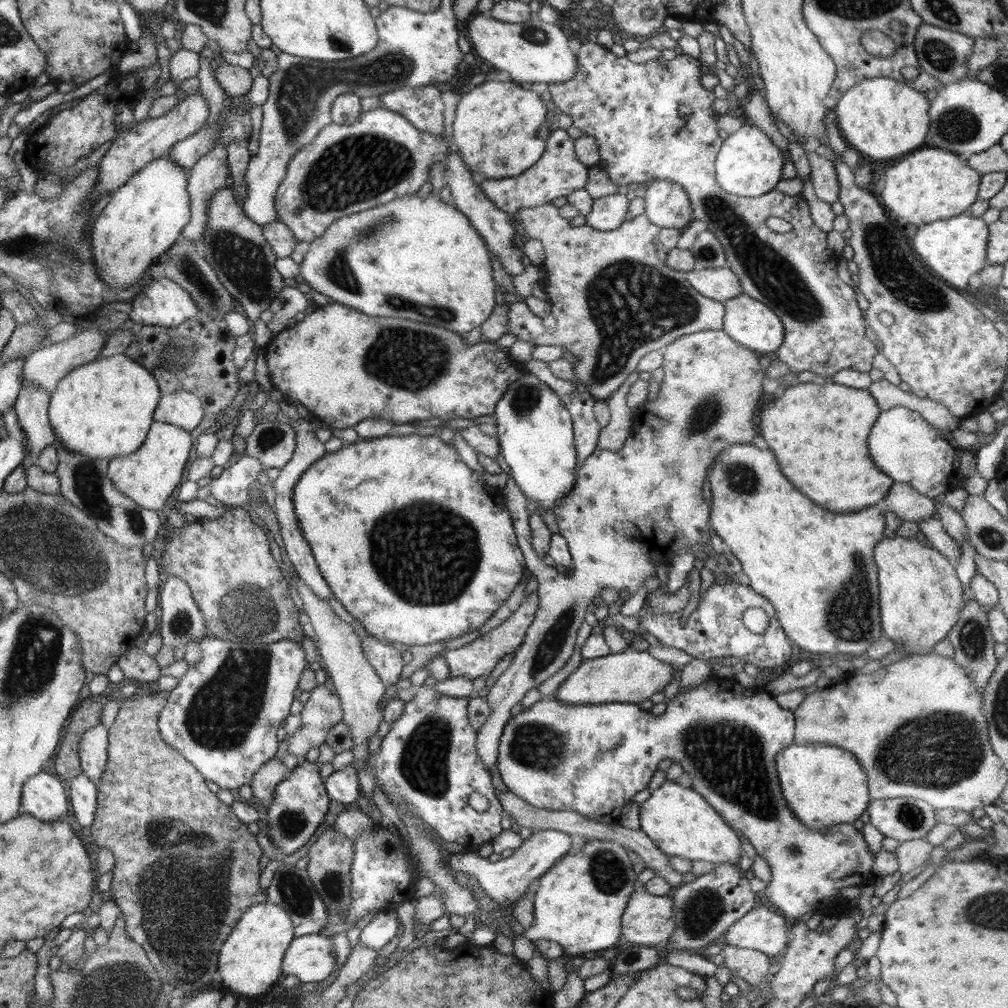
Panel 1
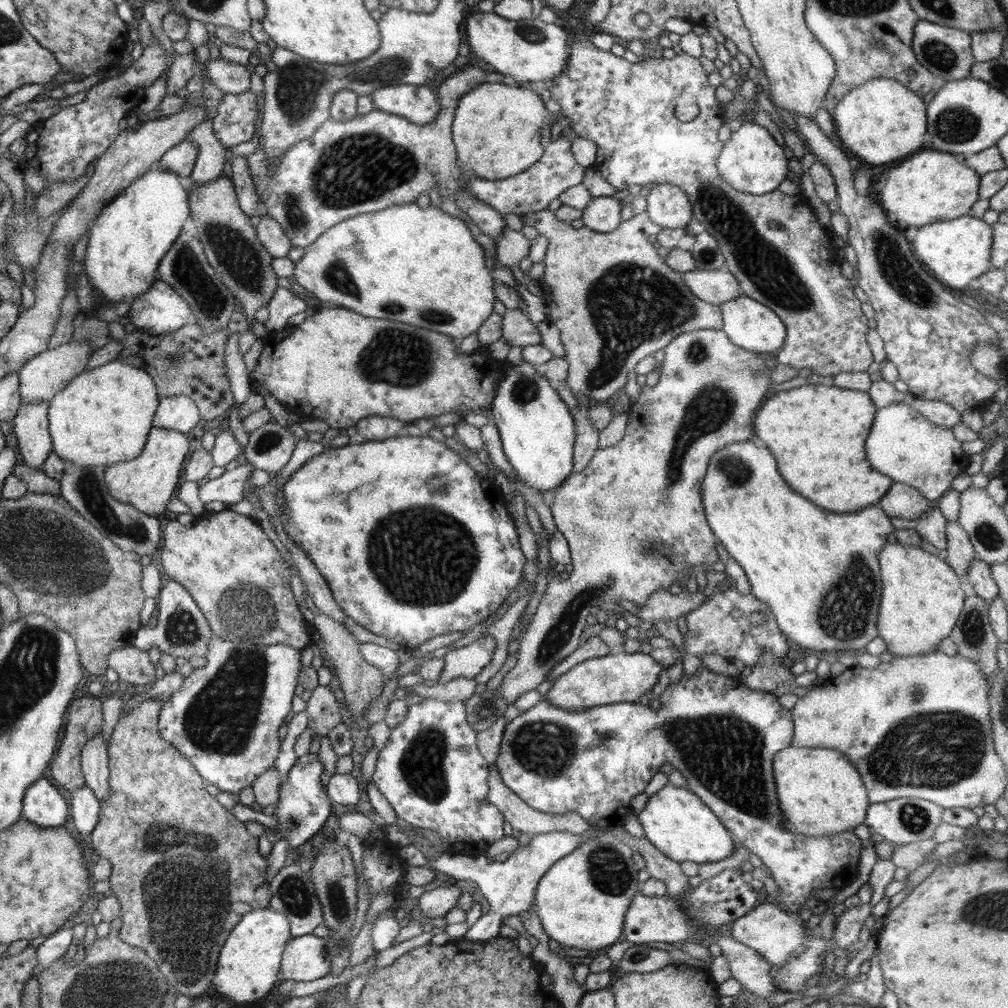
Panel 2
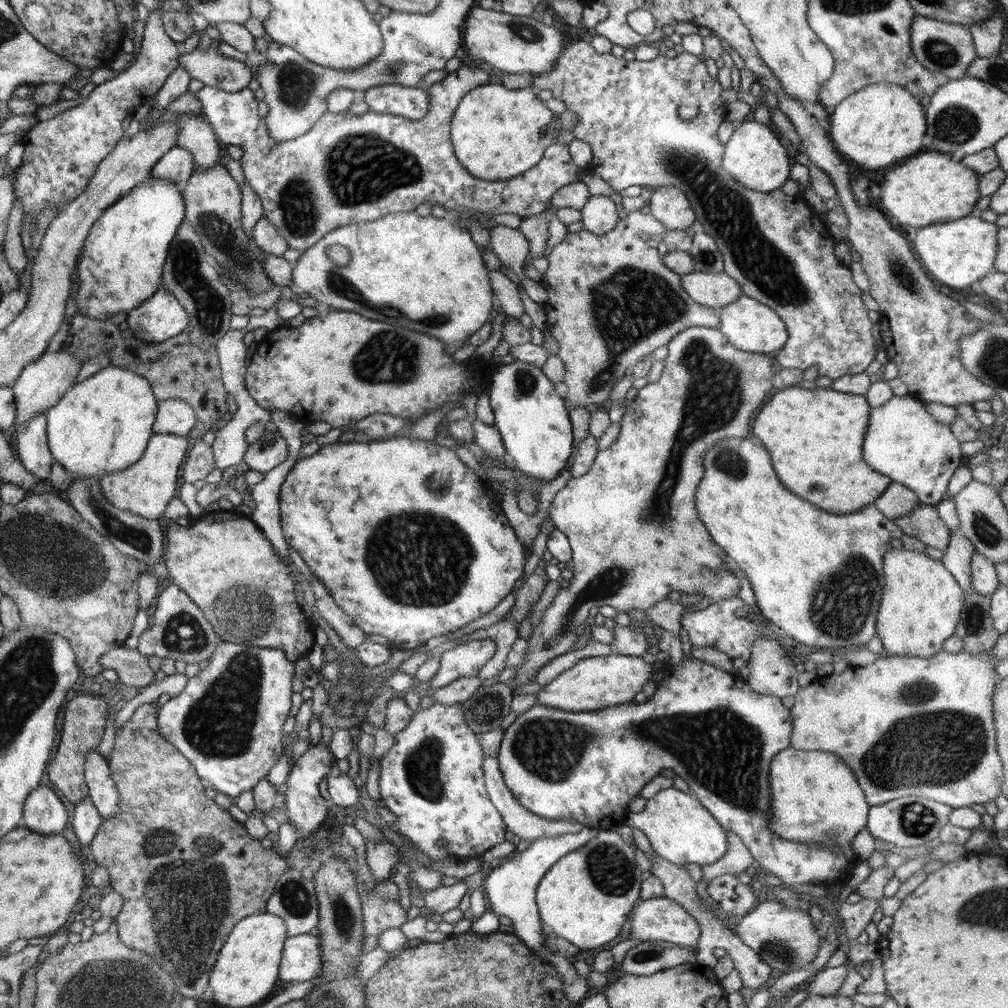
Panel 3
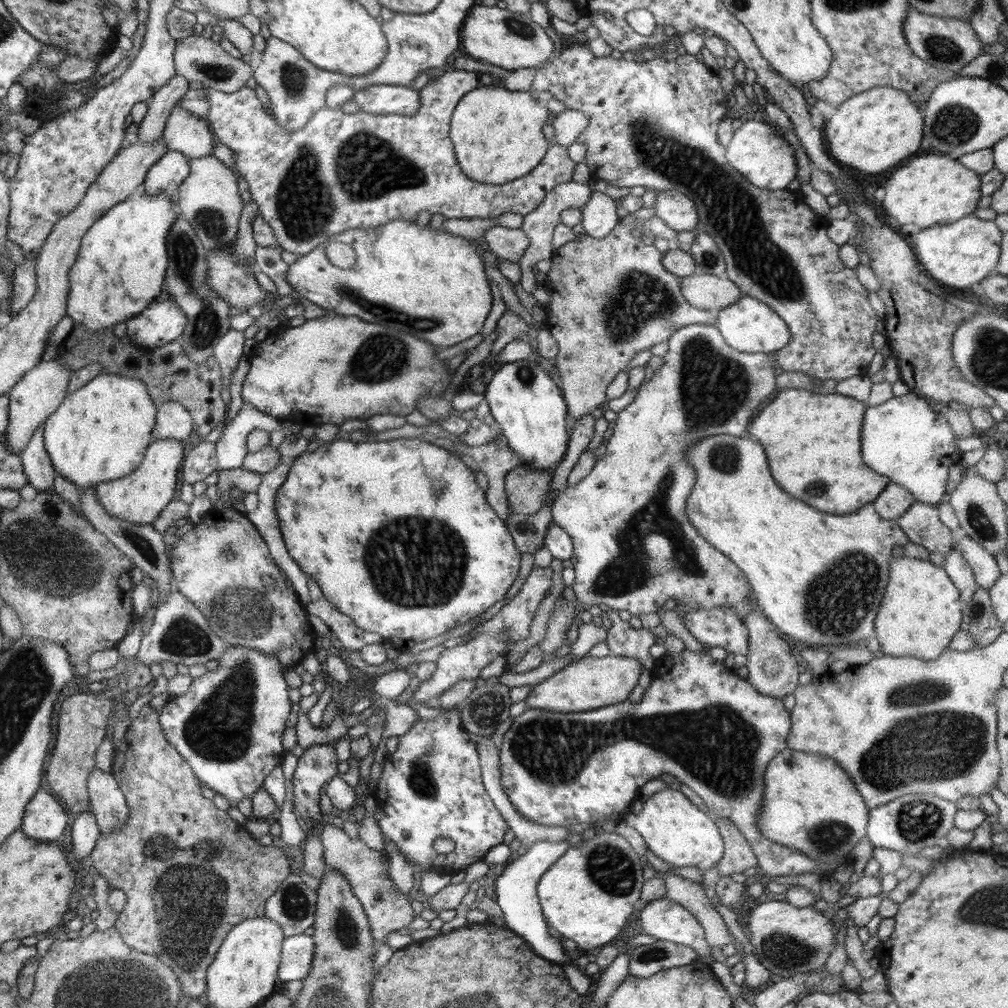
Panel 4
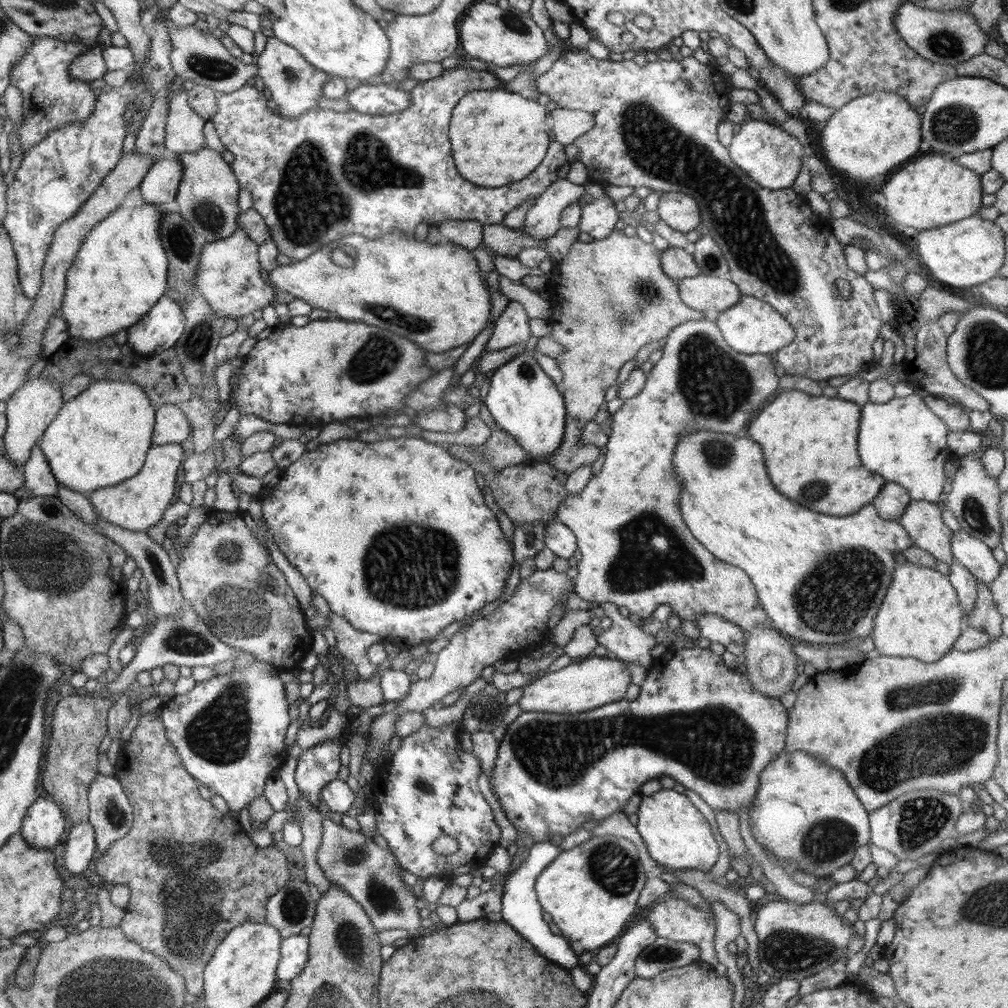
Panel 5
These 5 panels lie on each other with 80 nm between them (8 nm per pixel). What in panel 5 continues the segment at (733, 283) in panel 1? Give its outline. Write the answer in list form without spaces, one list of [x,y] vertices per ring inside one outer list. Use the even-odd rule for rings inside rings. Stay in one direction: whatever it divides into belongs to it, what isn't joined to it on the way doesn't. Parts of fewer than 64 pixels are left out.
[[[699,275],[680,281],[679,295],[682,302],[700,312],[724,312],[740,300],[741,290],[729,279]]]

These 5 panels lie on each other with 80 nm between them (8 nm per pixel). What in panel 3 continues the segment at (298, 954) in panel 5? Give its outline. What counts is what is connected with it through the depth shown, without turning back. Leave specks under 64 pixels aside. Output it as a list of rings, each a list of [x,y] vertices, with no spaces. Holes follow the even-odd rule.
[[[310,933],[289,936],[284,943],[279,966],[282,980],[306,982],[319,976],[322,967],[319,938]]]

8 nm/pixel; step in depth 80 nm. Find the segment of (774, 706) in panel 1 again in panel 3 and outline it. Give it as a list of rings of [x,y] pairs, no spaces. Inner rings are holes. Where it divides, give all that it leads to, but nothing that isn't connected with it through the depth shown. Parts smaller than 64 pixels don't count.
[[[684,657],[682,662],[677,665],[668,663],[663,664],[663,667],[664,678],[662,678],[662,682],[656,685],[656,694],[654,694],[648,702],[642,702],[642,704],[630,702],[608,706],[607,708],[604,707],[596,711],[569,712],[536,703],[530,710],[524,712],[524,714],[520,714],[520,716],[512,722],[512,725],[503,732],[501,748],[498,750],[498,756],[496,758],[500,772],[503,774],[503,781],[514,795],[514,798],[516,798],[526,810],[534,812],[534,815],[538,815],[542,818],[552,821],[576,821],[585,827],[598,830],[610,830],[612,827],[624,823],[624,820],[627,819],[630,813],[628,803],[634,796],[639,796],[644,785],[650,782],[654,776],[660,775],[660,772],[662,772],[664,768],[670,768],[670,770],[674,770],[675,774],[680,776],[682,780],[686,781],[686,784],[688,784],[691,790],[691,794],[696,796],[706,810],[709,810],[710,814],[714,816],[714,819],[716,819],[722,828],[736,833],[740,837],[740,840],[749,848],[753,859],[756,860],[764,870],[767,870],[770,874],[773,874],[773,876],[778,876],[778,878],[782,880],[784,886],[808,884],[809,882],[812,882],[811,884],[814,885],[823,884],[824,886],[840,886],[846,884],[846,880],[842,882],[843,876],[851,875],[853,868],[858,865],[857,856],[853,853],[851,844],[844,848],[839,848],[839,846],[825,848],[825,846],[821,846],[821,844],[804,844],[803,842],[786,840],[769,829],[769,818],[772,816],[772,810],[770,808],[769,768],[774,756],[790,747],[793,724],[790,709],[783,706],[780,698],[759,694],[752,690],[748,682],[746,682],[743,673],[733,674],[726,672],[696,657]]]

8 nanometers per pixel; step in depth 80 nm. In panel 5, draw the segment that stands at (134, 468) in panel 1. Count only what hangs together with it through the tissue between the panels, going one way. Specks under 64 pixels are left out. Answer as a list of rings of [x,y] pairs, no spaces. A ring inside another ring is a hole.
[[[180,444],[152,445],[147,450],[146,460],[138,474],[116,486],[99,488],[88,494],[89,501],[95,512],[108,522],[136,532],[148,532],[155,524],[162,520],[164,510],[173,504],[176,492],[176,476],[178,468],[182,466],[184,451]]]

